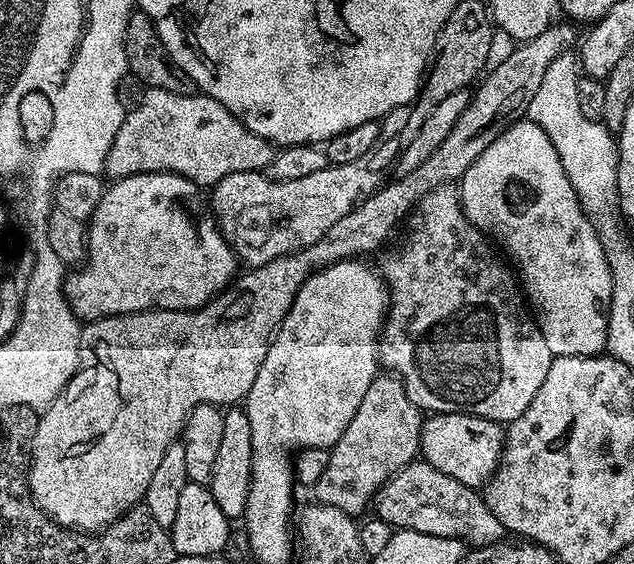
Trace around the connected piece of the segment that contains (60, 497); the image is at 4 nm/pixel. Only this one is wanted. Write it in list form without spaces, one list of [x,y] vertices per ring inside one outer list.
[[[561,21],[550,24],[547,30],[539,37],[522,42],[506,59],[501,59],[497,64],[492,64],[491,70],[476,84],[477,92],[472,92],[467,109],[459,115],[459,121],[455,123],[451,133],[447,133],[447,137],[443,141],[443,145],[439,145],[439,149],[435,149],[435,153],[431,153],[431,157],[427,157],[427,161],[423,161],[423,165],[419,165],[419,169],[411,169],[411,173],[400,175],[392,181],[386,182],[384,187],[380,187],[378,191],[374,191],[372,195],[368,195],[366,199],[358,205],[351,213],[347,213],[347,217],[343,217],[340,221],[335,221],[335,225],[331,225],[331,229],[319,241],[315,241],[315,245],[303,248],[302,251],[295,255],[284,255],[275,261],[267,261],[267,265],[255,267],[246,270],[236,280],[232,289],[226,289],[220,295],[209,300],[204,307],[195,311],[140,311],[139,313],[131,313],[130,315],[112,315],[111,317],[103,317],[102,319],[94,319],[86,322],[81,328],[81,353],[77,372],[71,377],[71,381],[66,385],[64,391],[58,395],[54,403],[50,403],[48,407],[40,412],[37,420],[37,428],[35,429],[35,437],[31,441],[31,458],[29,461],[29,494],[36,501],[37,506],[41,508],[45,514],[50,515],[60,527],[68,527],[74,531],[84,531],[86,533],[96,533],[105,530],[113,524],[116,519],[122,519],[126,513],[135,506],[138,506],[144,500],[147,493],[147,485],[151,485],[151,477],[155,474],[156,467],[159,466],[159,460],[163,458],[163,453],[167,453],[169,446],[175,442],[180,436],[181,431],[185,427],[187,417],[200,403],[211,403],[214,405],[237,405],[244,400],[245,394],[251,389],[251,385],[255,385],[255,376],[259,373],[259,365],[263,365],[263,357],[267,357],[267,349],[271,345],[273,336],[276,335],[278,327],[287,317],[287,313],[291,309],[291,305],[295,301],[295,297],[299,293],[299,289],[305,284],[305,278],[319,271],[323,267],[329,266],[331,263],[338,263],[341,259],[351,259],[354,257],[365,257],[368,251],[380,252],[385,242],[389,239],[389,234],[397,227],[397,222],[408,213],[409,210],[416,208],[421,202],[421,198],[431,189],[443,187],[446,185],[456,184],[463,177],[463,173],[467,173],[467,169],[471,169],[471,161],[475,161],[475,157],[479,157],[479,153],[483,153],[483,149],[487,149],[487,145],[491,145],[491,141],[495,141],[495,137],[499,137],[512,123],[517,120],[526,118],[529,106],[531,105],[531,97],[535,97],[535,89],[539,89],[539,85],[543,82],[543,76],[547,73],[551,63],[555,57],[568,52],[572,44],[576,44],[579,35],[576,35],[570,22]]]

